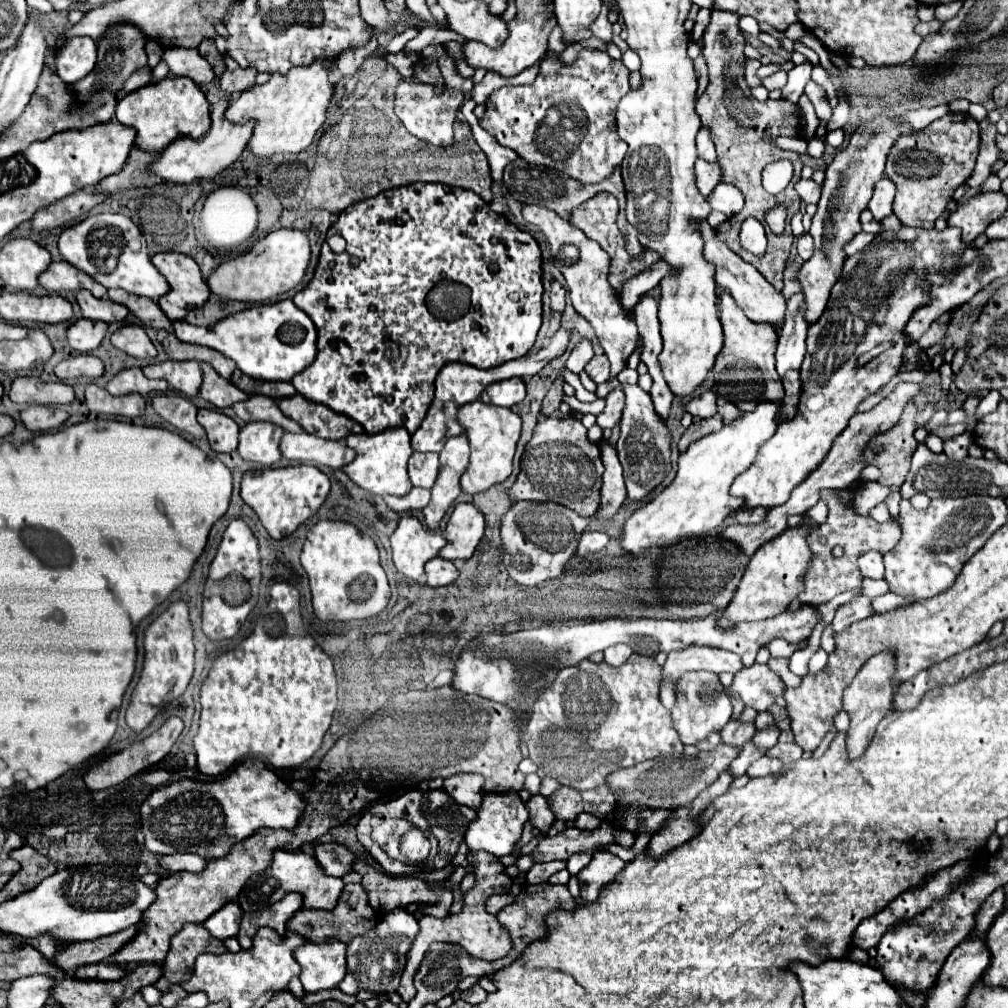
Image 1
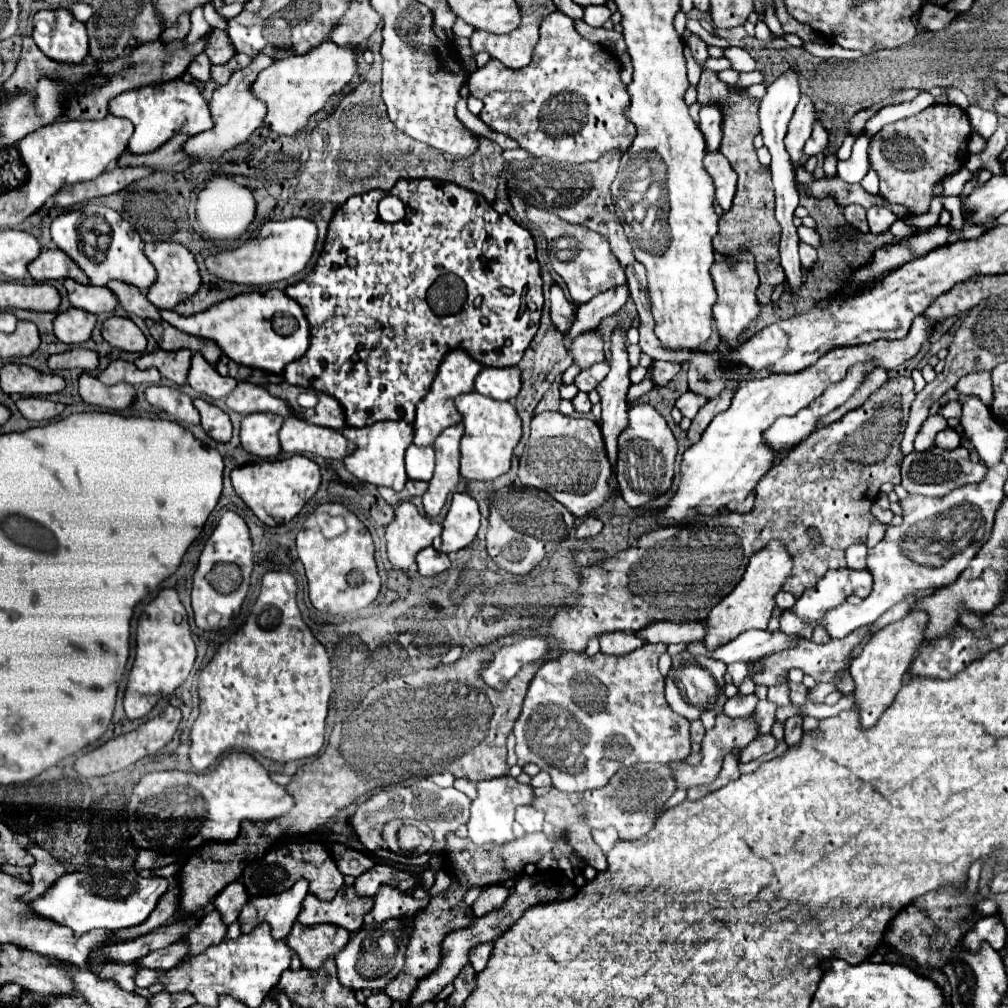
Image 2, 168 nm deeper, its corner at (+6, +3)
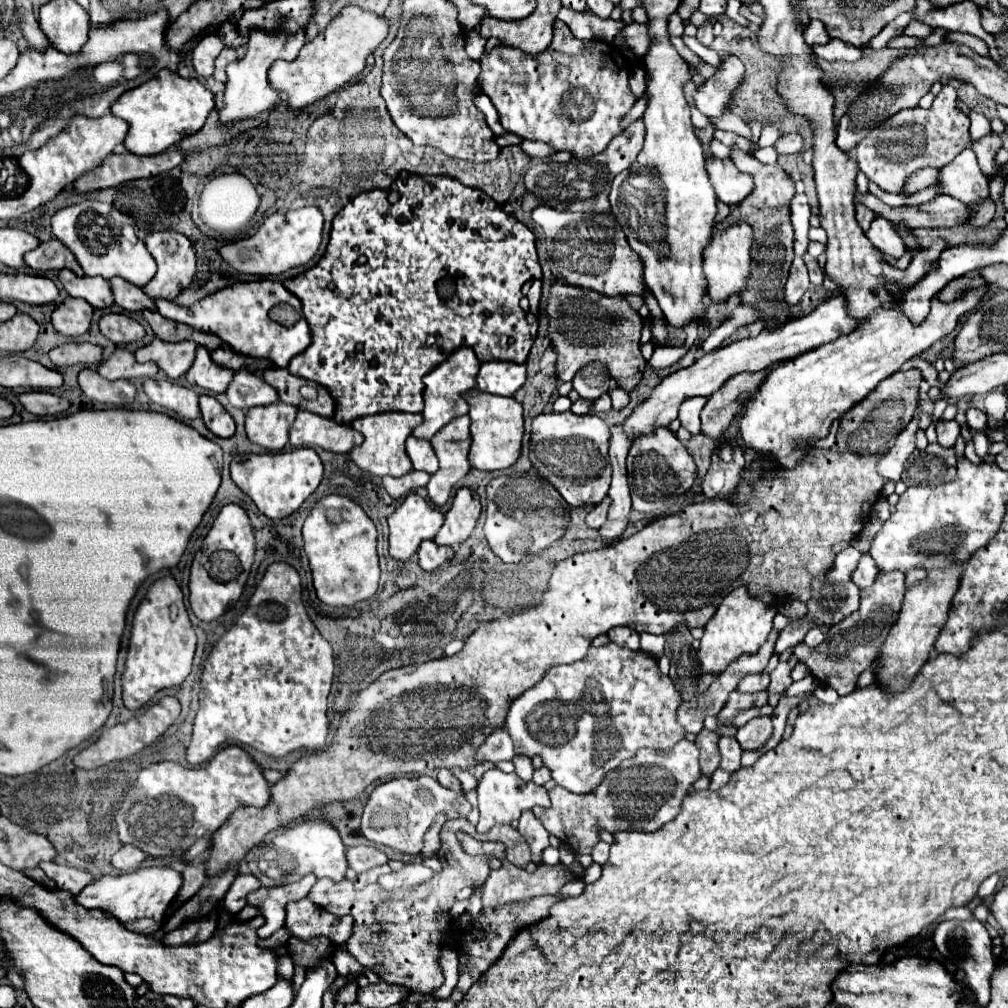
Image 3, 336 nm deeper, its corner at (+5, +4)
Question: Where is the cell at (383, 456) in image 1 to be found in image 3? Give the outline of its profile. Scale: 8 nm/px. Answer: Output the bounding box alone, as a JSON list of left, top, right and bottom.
[349,413,423,477]

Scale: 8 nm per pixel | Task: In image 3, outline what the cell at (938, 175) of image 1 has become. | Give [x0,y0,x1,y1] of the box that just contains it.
[857,85,1002,193]

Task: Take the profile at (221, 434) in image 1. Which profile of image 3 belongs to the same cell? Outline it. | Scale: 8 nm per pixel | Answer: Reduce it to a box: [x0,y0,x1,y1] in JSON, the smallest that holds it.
[199,395,235,437]

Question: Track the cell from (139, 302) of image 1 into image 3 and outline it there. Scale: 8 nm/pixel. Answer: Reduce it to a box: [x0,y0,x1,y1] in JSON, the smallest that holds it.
[109,277,155,311]

